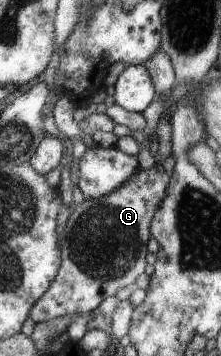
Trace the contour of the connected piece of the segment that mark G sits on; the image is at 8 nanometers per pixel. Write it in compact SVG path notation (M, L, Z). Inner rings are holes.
M167 156L159 168L152 167L147 171L140 171L133 175L117 190L111 194L97 199L85 198L81 203L70 206L69 217L65 225L65 237L61 241L61 265L60 270L56 271L47 291L36 299L36 302L29 310L28 317L34 323L71 315L71 313L96 311L97 305L113 295L119 287L131 285L133 279L143 272L145 267L145 243L150 238L149 221L152 221L153 211L160 205L161 198L167 189L169 176L172 172L173 156Z

